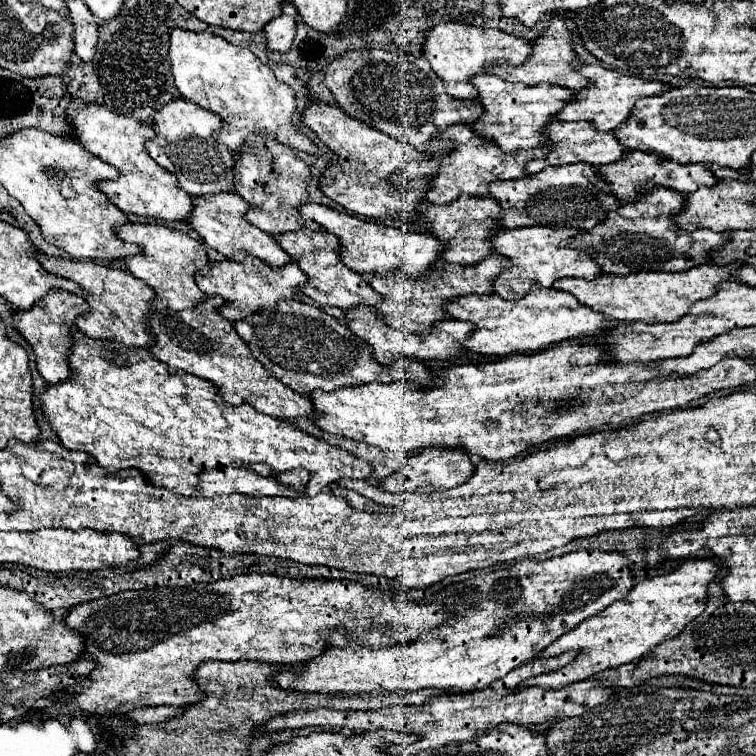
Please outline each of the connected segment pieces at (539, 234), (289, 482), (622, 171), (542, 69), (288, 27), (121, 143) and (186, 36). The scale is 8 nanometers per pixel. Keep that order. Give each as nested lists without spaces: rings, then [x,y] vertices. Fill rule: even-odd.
[[[524,226],[514,230],[498,230],[494,234],[494,250],[504,254],[510,260],[510,268],[504,270],[498,278],[492,282],[492,292],[502,296],[504,300],[520,300],[534,284],[540,284],[544,288],[550,288],[554,280],[574,276],[592,280],[600,276],[600,268],[596,262],[576,248],[560,246],[560,242],[572,238],[578,230],[576,228],[548,228],[548,226]]]
[[[288,470],[284,474],[278,474],[278,482],[294,490],[304,490],[308,486],[308,480],[310,474],[306,470]]]
[[[628,152],[626,158],[620,158],[618,162],[610,166],[600,166],[598,174],[604,176],[610,182],[610,192],[620,200],[620,202],[632,202],[638,198],[638,186],[644,182],[652,184],[662,184],[670,190],[676,190],[680,194],[692,194],[700,186],[714,186],[718,178],[706,168],[706,166],[678,166],[676,162],[666,162],[666,158],[658,158],[656,154],[646,154],[646,152]]]
[[[552,16],[548,28],[544,30],[544,34],[540,38],[536,38],[532,42],[534,46],[534,54],[530,54],[530,58],[526,58],[526,62],[522,62],[522,66],[510,66],[508,62],[494,62],[490,66],[486,66],[492,74],[508,80],[508,82],[522,82],[526,86],[534,86],[540,82],[548,82],[554,86],[562,86],[562,88],[570,88],[570,90],[580,90],[584,88],[584,78],[580,78],[580,74],[576,72],[576,52],[574,52],[574,44],[570,38],[570,32],[566,30],[566,24],[560,16]]]
[[[282,2],[282,14],[274,20],[270,20],[264,26],[264,36],[266,36],[266,44],[270,50],[276,52],[284,52],[290,50],[290,44],[294,40],[294,28],[296,28],[296,20],[298,20],[298,12],[290,2]]]
[[[70,98],[70,104],[66,106],[66,118],[84,150],[92,152],[102,162],[118,170],[120,176],[116,180],[102,180],[96,184],[98,190],[102,190],[122,212],[142,218],[164,218],[180,222],[188,218],[194,208],[190,194],[176,188],[176,178],[170,172],[162,170],[162,166],[158,166],[144,148],[146,138],[154,138],[154,130],[150,124],[116,114],[108,106],[96,102],[82,102],[80,98]]]
[[[174,28],[170,34],[168,62],[180,94],[222,118],[224,126],[218,140],[232,152],[236,152],[252,132],[266,130],[272,132],[278,142],[290,148],[308,154],[320,154],[314,142],[306,134],[298,132],[296,126],[292,126],[292,114],[296,108],[294,90],[278,82],[272,70],[248,48],[232,46],[210,32]]]

